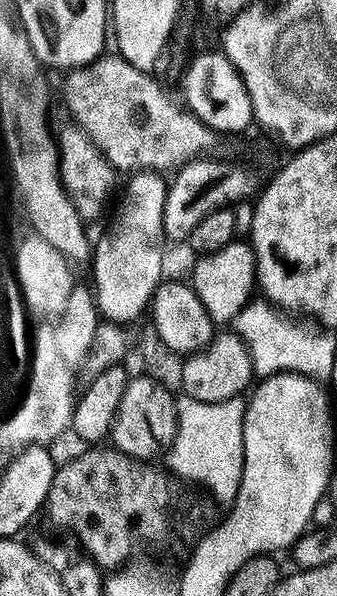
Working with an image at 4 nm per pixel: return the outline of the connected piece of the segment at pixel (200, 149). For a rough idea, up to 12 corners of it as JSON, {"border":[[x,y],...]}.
{"border":[[120,55],[64,76],[116,171],[175,171],[220,134]]}

